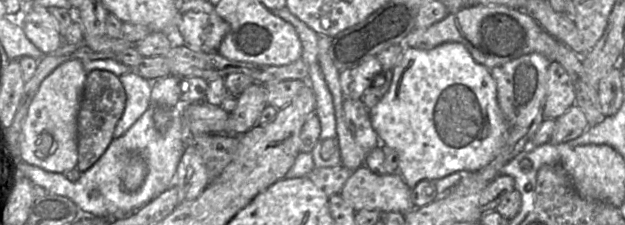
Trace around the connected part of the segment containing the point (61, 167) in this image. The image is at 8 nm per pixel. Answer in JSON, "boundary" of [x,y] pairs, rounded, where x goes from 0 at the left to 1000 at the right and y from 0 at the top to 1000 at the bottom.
{"boundary":[[[118,262],[94,289],[69,356],[35,560],[32,698],[37,720],[90,769],[102,769],[122,742],[123,511],[138,347],[131,271]]]}

